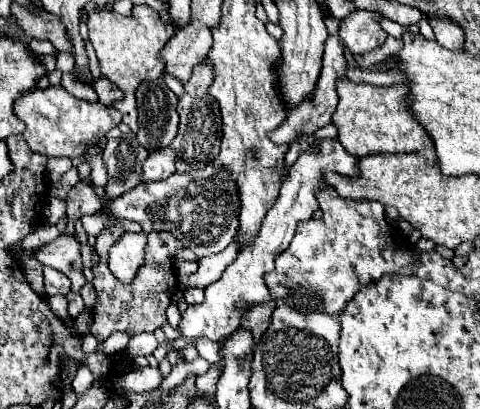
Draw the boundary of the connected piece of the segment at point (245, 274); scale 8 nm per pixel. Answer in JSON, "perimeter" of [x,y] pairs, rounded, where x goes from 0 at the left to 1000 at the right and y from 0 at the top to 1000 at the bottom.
{"perimeter":[[[696,337],[667,342],[658,372],[625,377],[625,386],[600,411],[596,435],[583,450],[583,474],[579,474],[571,504],[563,504],[563,513],[554,518],[554,533],[546,538],[546,553],[542,553],[542,567],[533,572],[533,582],[496,616],[496,631],[479,650],[471,650],[471,660],[463,665],[454,689],[429,699],[425,743],[392,748],[392,758],[379,768],[379,787],[371,802],[383,826],[408,831],[417,822],[429,822],[429,826],[454,836],[471,817],[500,802],[504,768],[513,758],[521,758],[533,743],[563,738],[563,714],[554,709],[550,670],[571,660],[571,636],[608,592],[621,543],[646,538],[650,523],[663,513],[658,469],[667,469],[683,455],[675,440],[675,421],[692,416],[692,421],[700,421],[708,430],[725,430],[725,435],[746,430],[746,391],[750,391],[746,381],[721,372],[721,362],[708,352],[708,342],[696,342]]]}

